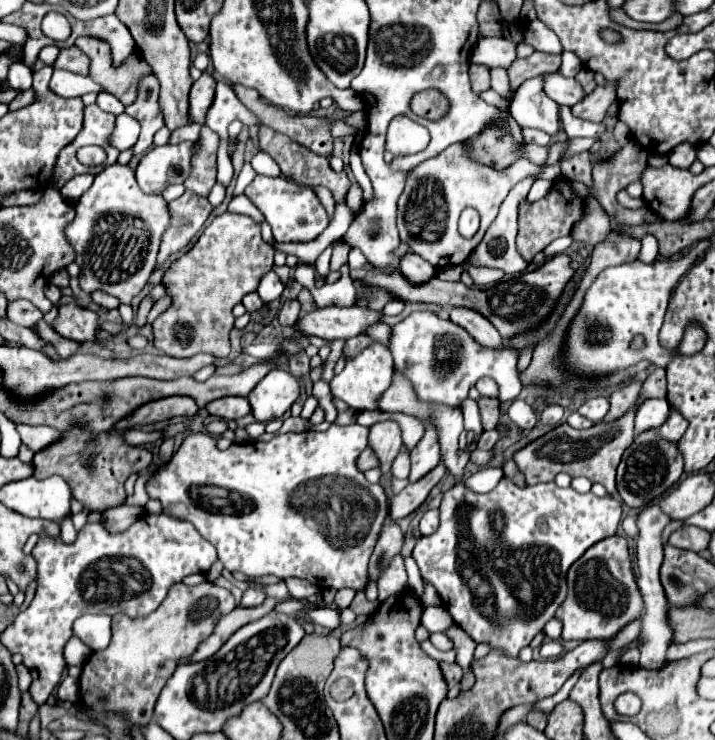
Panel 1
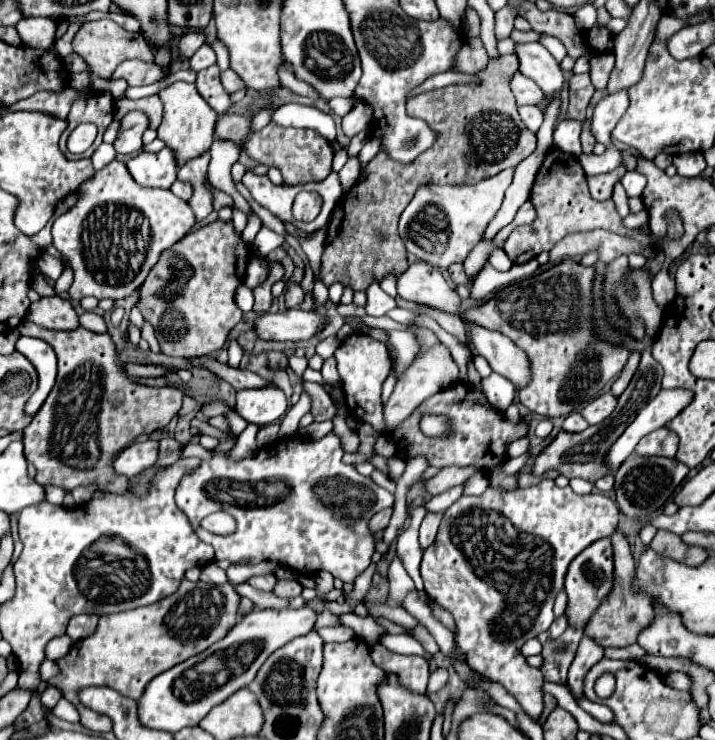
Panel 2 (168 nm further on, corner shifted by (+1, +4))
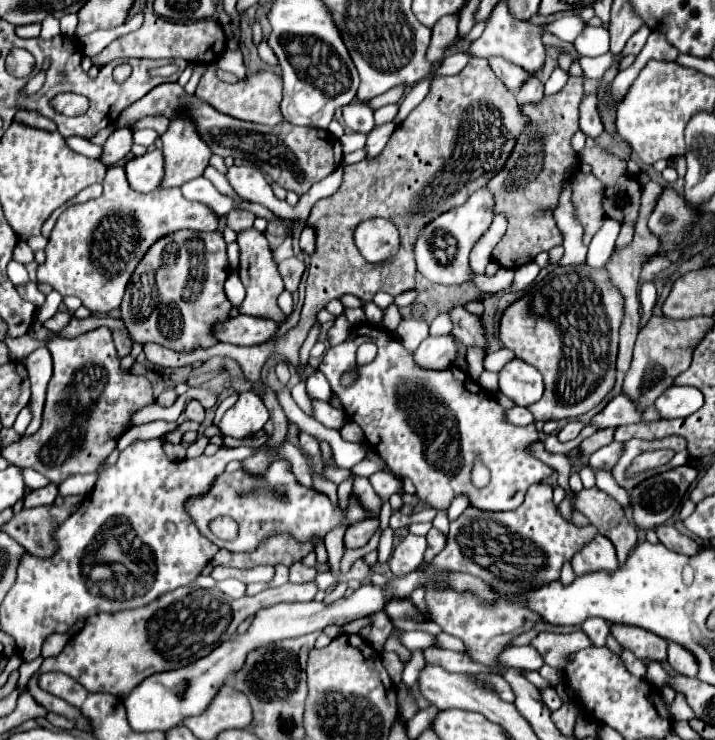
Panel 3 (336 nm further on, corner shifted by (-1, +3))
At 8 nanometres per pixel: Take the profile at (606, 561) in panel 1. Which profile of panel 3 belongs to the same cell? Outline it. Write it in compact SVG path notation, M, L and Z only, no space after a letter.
M597 534L591 544L587 544L575 558L571 560L575 576L585 576L593 572L615 572L617 570L617 556L611 540Z

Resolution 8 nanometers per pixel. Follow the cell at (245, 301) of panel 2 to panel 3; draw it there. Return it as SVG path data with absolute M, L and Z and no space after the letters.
M231 272L229 274L229 278L225 282L225 294L233 302L235 308L239 308L241 302L245 300L245 288L243 288L243 282L239 280L239 274L237 272Z

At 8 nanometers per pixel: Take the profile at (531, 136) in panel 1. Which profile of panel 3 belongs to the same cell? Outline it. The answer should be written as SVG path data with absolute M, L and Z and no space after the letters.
M531 76L527 80L527 88L523 88L523 90L517 92L517 102L521 106L525 106L525 104L537 104L541 98L543 98L543 84L535 76Z

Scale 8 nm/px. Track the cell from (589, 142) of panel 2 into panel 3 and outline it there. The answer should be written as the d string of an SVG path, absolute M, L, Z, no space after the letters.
M584 94L583 102L581 102L581 120L579 120L579 130L585 132L591 138L601 136L604 126L599 120L597 111L597 96L592 94Z

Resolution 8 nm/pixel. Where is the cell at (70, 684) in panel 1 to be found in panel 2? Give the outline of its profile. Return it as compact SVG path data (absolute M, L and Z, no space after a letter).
M47 687L47 689L41 693L41 705L43 705L45 709L53 709L59 699L61 699L61 693L59 693L55 687Z

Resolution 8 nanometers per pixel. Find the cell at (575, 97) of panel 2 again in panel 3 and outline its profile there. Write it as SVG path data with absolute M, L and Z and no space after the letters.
M571 76L559 94L543 98L539 104L521 106L531 122L535 122L535 130L531 130L531 134L523 134L519 146L515 146L515 154L507 160L505 170L495 174L495 178L487 184L495 194L495 214L505 212L509 218L509 228L493 250L493 258L503 268L515 270L527 262L533 262L539 252L549 252L562 244L553 214L559 206L563 186L581 170L581 158L571 146L571 136L579 130L581 100L583 78Z

